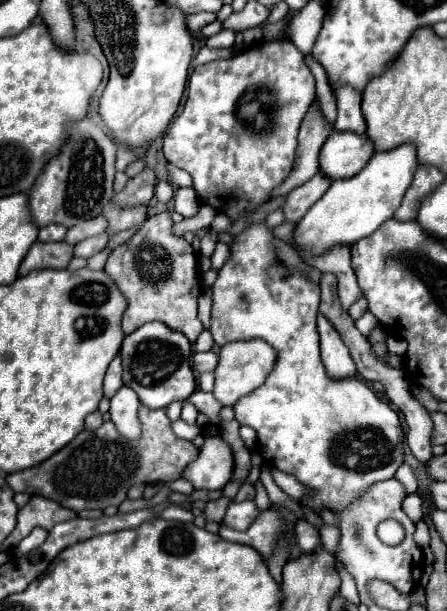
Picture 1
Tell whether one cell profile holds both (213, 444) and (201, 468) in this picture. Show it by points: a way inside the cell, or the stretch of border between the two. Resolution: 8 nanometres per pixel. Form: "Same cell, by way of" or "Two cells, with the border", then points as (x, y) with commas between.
Same cell, by way of (203, 456)

